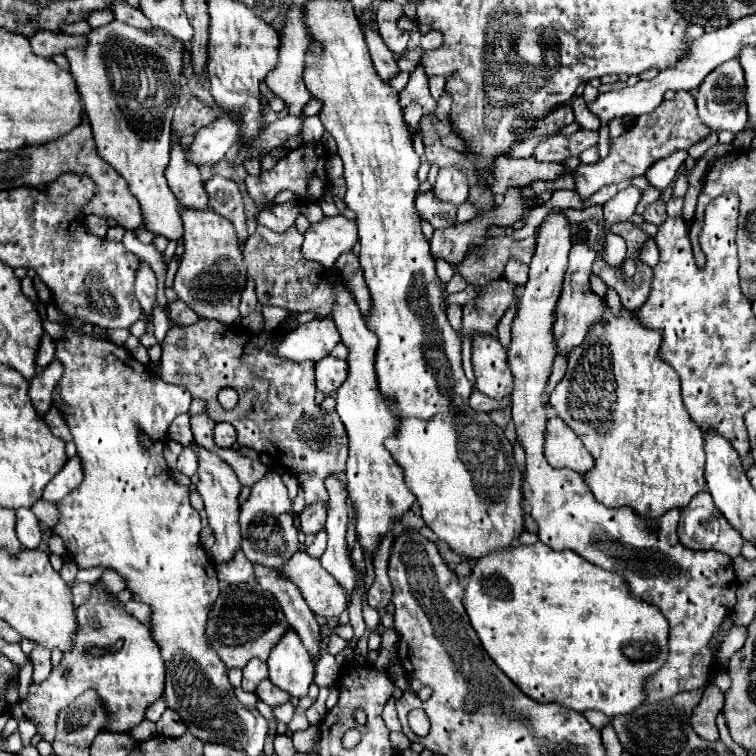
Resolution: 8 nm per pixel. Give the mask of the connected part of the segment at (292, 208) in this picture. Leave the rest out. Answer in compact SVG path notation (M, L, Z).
M286 201L282 205L272 203L272 207L266 207L258 213L258 223L272 229L272 231L286 231L290 225L294 225L296 217L300 213L300 207L294 201Z

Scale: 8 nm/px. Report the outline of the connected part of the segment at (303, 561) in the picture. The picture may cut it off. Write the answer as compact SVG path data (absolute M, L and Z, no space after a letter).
M298 551L282 571L298 585L302 597L316 615L328 619L340 617L346 611L346 589L342 589L342 585L322 569L320 561L312 559L306 551Z

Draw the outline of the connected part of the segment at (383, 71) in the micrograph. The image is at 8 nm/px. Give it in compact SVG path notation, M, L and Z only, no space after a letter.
M362 21L362 31L364 31L364 39L366 39L366 45L370 49L370 57L374 61L374 67L378 71L378 75L384 79L384 81L392 81L398 73L396 69L396 59L394 59L394 53L384 45L384 41L380 39L378 31L374 31L370 25L366 25Z

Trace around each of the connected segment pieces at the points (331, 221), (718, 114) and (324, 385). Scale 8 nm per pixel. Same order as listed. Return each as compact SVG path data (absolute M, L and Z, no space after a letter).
M344 215L324 217L306 229L302 253L308 261L316 261L324 269L332 269L340 253L352 251L356 241L358 231L354 219L346 219Z
M738 59L726 61L724 65L708 73L706 79L700 83L700 93L696 95L698 115L712 131L740 133L748 127L748 111L746 111L744 95L746 95L744 93L744 71L740 69Z
M330 355L316 361L316 389L322 391L324 395L334 393L344 383L346 375L348 375L346 361L334 359Z

